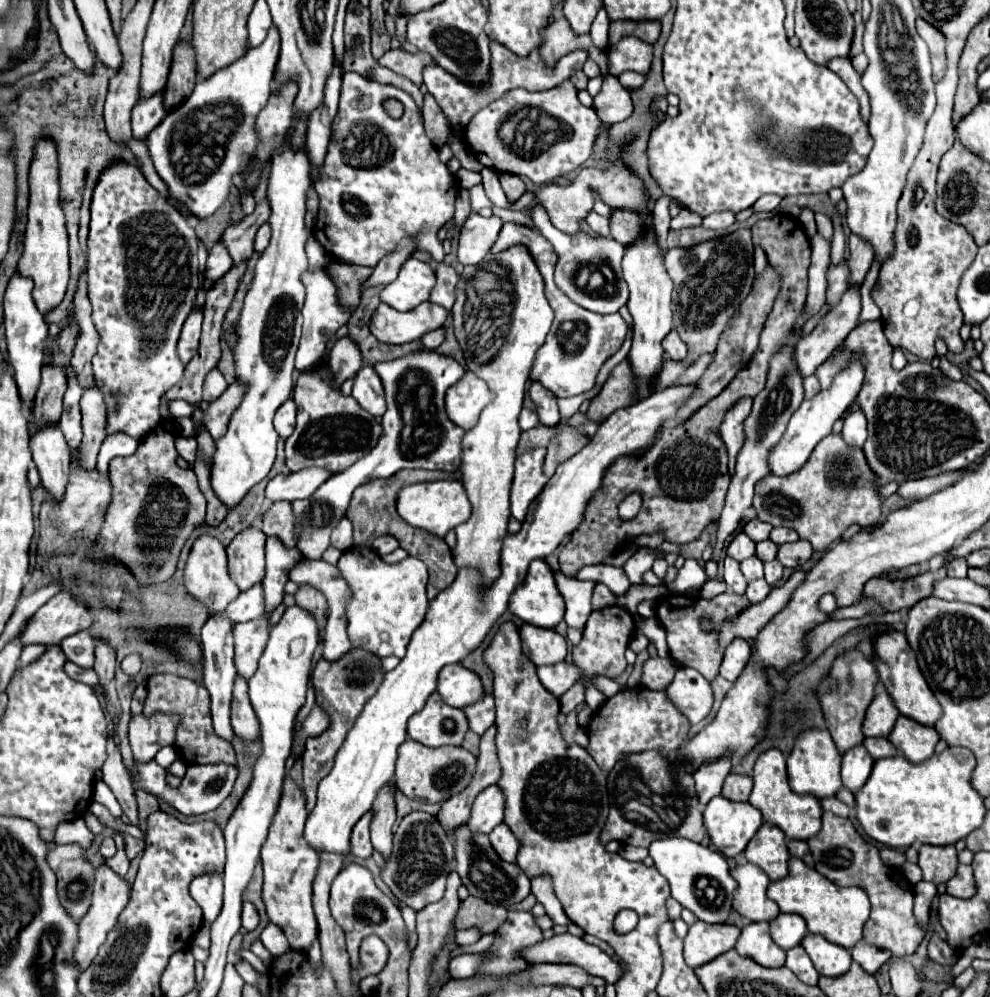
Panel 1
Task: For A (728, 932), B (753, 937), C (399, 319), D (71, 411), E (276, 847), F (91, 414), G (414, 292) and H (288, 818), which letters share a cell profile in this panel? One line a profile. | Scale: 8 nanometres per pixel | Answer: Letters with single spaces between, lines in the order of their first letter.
A
B
C
D
E H
F
G

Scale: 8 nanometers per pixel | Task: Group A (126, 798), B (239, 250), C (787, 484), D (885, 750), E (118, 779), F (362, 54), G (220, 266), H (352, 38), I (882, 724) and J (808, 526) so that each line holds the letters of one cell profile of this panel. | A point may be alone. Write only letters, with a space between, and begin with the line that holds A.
A E
B
C J
D
F H
G
I

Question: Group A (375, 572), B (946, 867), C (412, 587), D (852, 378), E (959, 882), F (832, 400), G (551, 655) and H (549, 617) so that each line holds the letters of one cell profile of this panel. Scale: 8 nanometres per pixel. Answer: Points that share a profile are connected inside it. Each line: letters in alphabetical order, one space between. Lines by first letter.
A C
B
D F
E
G
H

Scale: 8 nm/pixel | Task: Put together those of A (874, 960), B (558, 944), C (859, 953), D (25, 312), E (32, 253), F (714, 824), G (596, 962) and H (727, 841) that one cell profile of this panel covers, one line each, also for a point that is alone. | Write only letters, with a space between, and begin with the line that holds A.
A C
B G
D
E
F H

